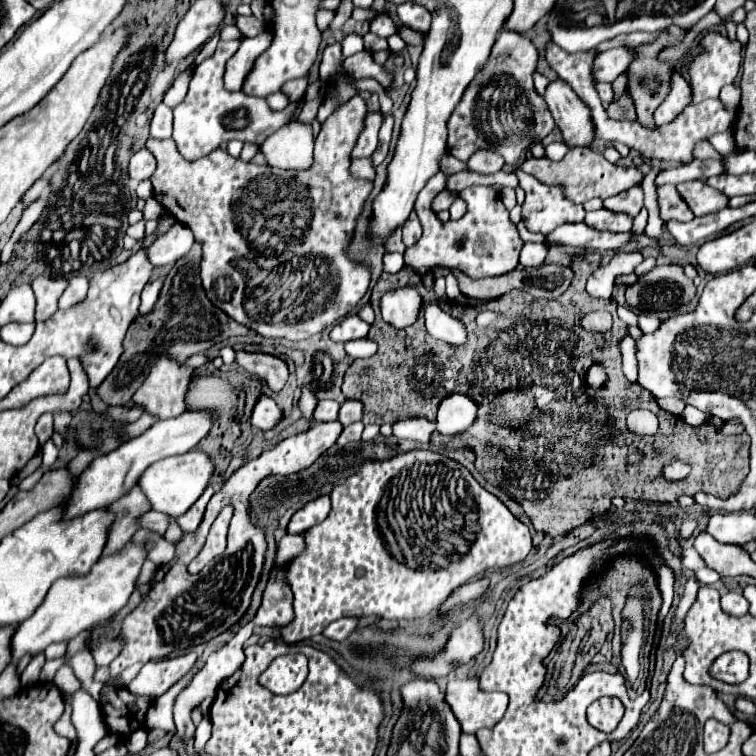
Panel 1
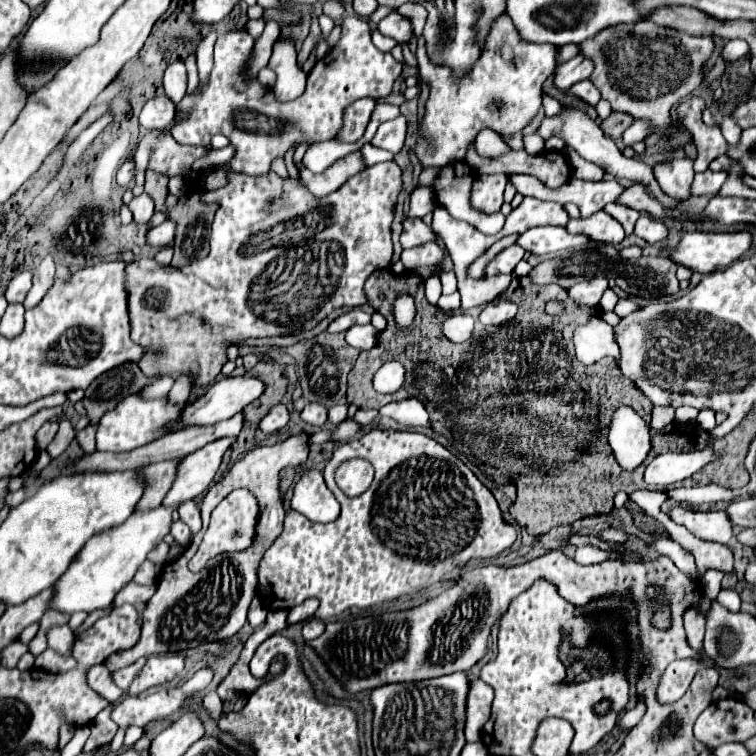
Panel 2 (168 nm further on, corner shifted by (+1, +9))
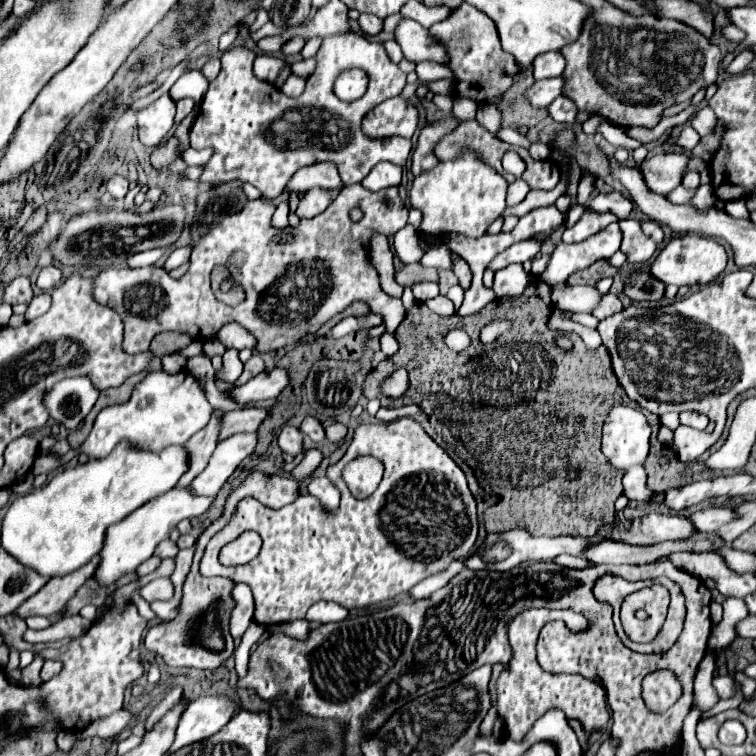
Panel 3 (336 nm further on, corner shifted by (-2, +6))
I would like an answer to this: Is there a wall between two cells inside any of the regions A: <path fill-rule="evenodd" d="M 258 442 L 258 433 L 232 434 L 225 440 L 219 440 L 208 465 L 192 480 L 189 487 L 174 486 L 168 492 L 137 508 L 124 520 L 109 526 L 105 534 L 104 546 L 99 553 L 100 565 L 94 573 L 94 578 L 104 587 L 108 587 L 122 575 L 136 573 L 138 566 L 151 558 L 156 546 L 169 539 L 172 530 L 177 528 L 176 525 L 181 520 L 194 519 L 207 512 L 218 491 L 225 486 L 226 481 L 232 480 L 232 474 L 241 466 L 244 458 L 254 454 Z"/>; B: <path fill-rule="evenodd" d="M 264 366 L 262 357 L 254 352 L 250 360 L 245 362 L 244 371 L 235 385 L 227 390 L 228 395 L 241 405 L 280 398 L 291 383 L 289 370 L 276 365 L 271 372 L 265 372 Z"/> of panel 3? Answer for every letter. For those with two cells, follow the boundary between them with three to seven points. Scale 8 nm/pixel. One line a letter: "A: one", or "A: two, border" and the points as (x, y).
A: two, border (189, 487), (191, 491), (199, 495), (214, 496)
B: two, border (264, 371), (251, 377), (245, 383), (234, 386)

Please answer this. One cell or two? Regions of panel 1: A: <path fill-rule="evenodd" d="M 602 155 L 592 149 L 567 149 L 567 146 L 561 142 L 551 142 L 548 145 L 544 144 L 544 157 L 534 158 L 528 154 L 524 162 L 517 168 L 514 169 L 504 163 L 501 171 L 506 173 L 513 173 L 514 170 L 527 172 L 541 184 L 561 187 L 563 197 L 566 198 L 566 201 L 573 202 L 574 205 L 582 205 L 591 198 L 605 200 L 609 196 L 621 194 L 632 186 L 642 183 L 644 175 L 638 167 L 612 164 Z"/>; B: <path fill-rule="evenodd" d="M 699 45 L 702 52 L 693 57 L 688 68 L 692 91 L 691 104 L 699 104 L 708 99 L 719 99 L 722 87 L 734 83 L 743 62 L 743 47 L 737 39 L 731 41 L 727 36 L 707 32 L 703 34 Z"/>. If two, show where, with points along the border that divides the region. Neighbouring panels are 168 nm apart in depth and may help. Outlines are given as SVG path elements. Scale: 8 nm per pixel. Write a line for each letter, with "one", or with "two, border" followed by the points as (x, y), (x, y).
A: two, border (568, 149), (557, 161), (544, 157)
B: one

